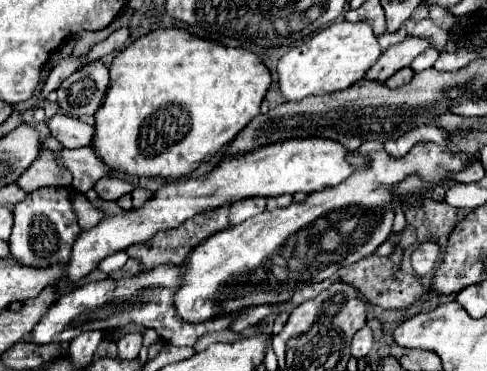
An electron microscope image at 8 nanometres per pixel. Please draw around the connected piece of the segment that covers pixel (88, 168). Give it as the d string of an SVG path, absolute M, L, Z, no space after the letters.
M88 146L74 148L74 150L64 148L58 154L54 154L54 160L58 162L58 166L66 168L72 174L74 188L78 192L88 192L102 176L110 172L106 164L98 162L98 158Z

